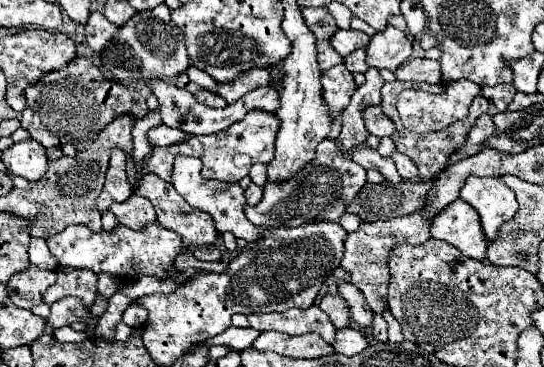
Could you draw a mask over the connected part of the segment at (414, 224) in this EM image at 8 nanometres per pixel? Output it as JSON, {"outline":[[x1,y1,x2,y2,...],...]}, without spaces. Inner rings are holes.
{"outline":[[419,209,413,215,395,217,395,219,387,219,387,221,363,223,355,233,347,233,341,267,349,273,351,283,357,289,361,289,369,307,377,315,383,315,387,311,387,281,389,281,387,259,389,259,389,251,401,243,411,243,411,245,425,243,431,237,431,233,429,233,431,223,433,223,433,219,427,217,427,211]]}

